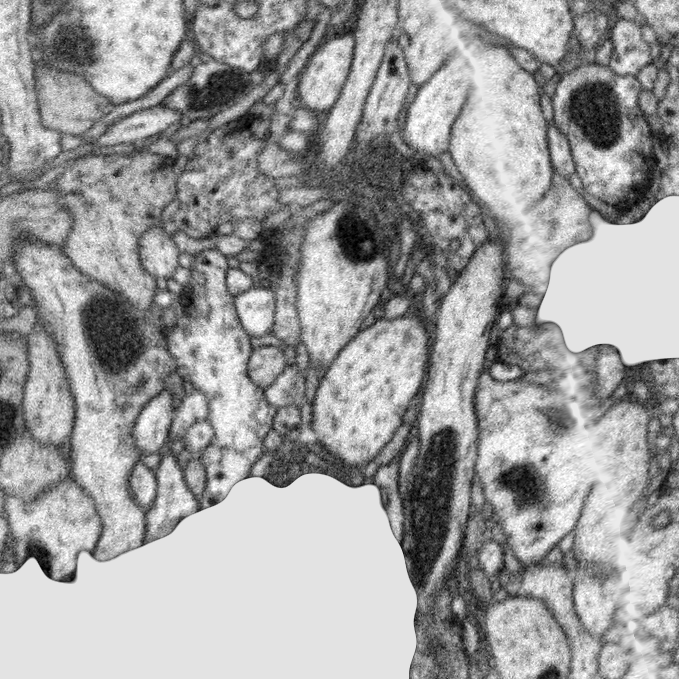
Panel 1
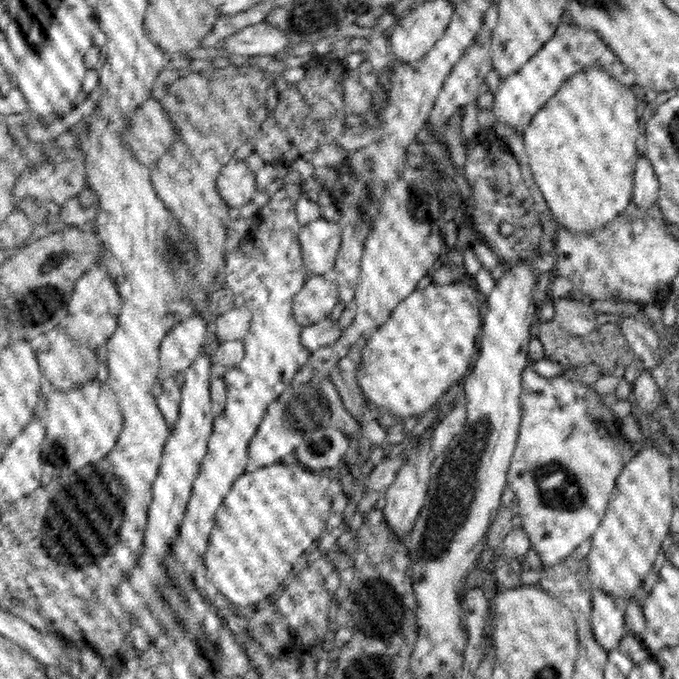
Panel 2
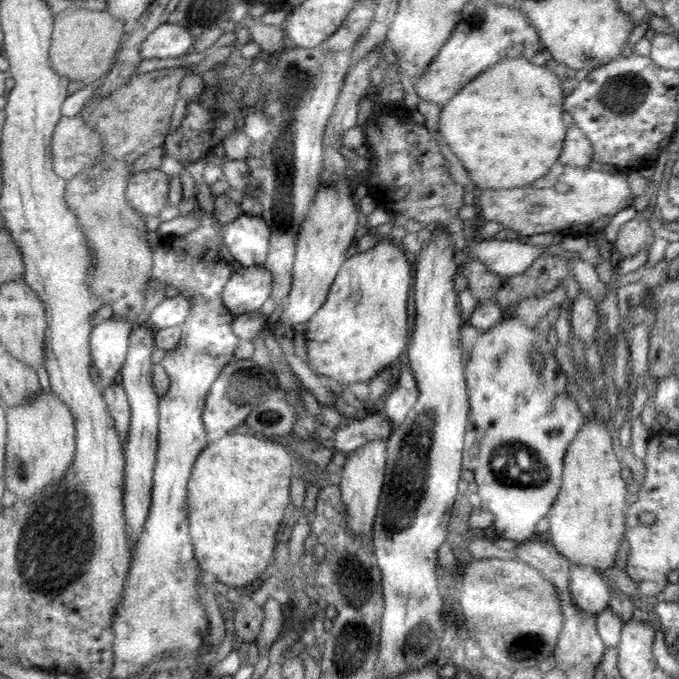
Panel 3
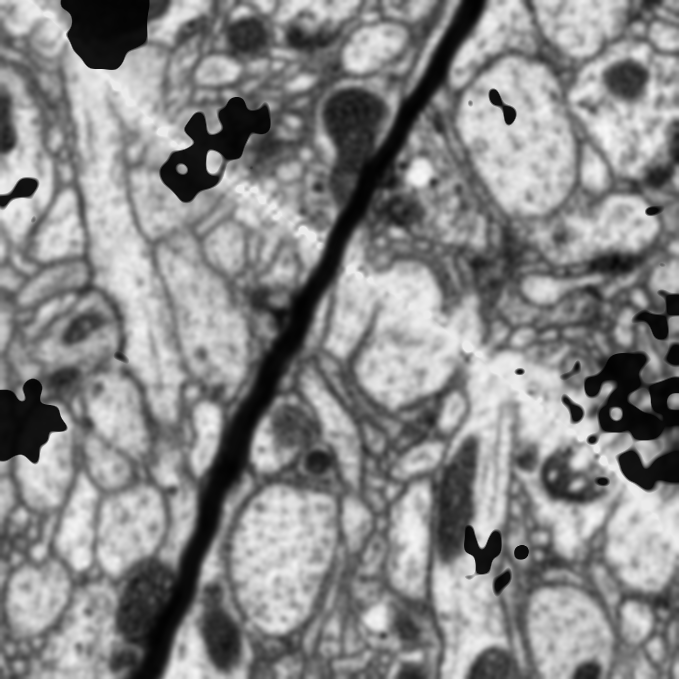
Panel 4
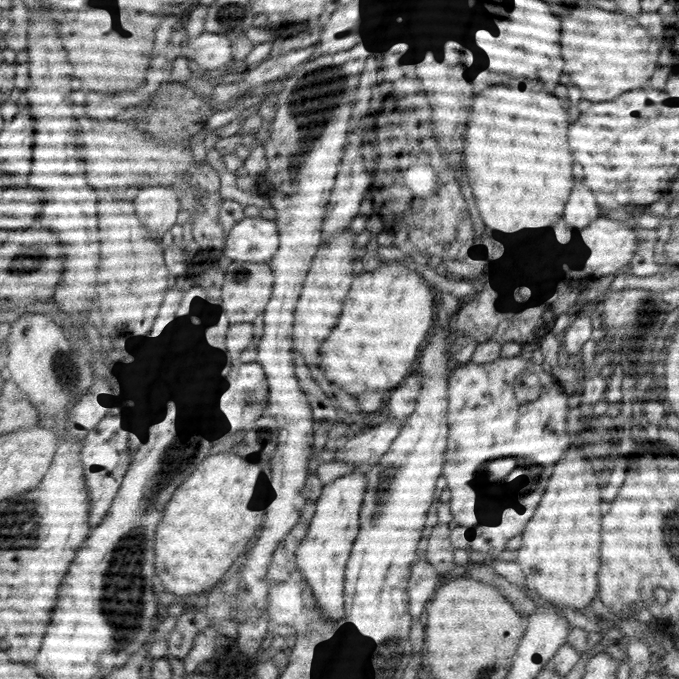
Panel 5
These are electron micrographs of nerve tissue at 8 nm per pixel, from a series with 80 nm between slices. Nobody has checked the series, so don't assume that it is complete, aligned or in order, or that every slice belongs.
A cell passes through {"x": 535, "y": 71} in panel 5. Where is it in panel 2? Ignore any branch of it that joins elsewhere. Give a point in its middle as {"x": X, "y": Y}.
{"x": 572, "y": 48}

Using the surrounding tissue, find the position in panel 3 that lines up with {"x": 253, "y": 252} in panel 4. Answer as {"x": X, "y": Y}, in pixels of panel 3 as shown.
{"x": 172, "y": 204}

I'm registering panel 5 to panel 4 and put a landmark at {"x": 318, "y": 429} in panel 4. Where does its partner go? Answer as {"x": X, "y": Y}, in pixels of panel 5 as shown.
{"x": 271, "y": 405}

